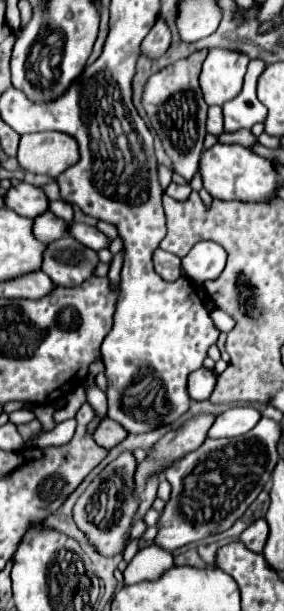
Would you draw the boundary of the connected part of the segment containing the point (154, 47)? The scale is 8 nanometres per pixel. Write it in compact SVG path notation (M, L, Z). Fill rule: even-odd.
M157 18L153 30L145 36L145 40L141 42L141 56L147 56L151 60L163 56L171 46L171 30L165 22L165 18Z

